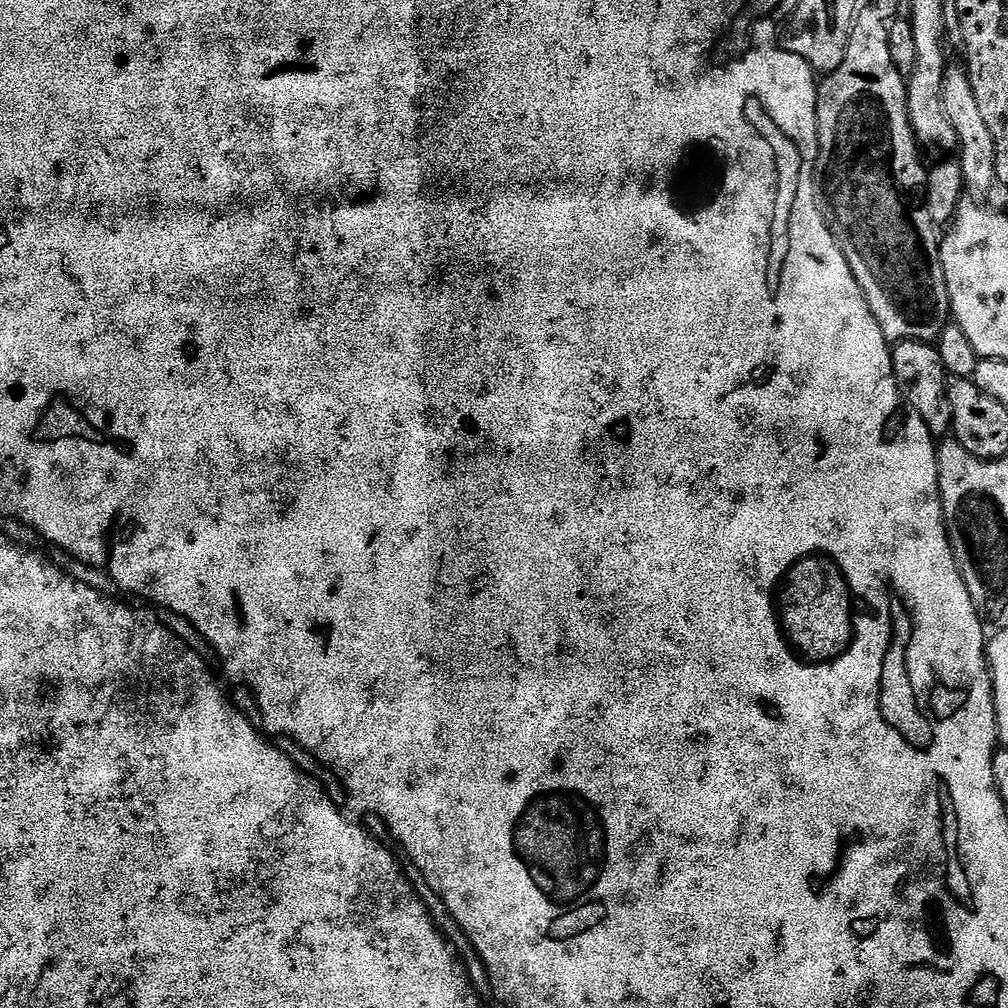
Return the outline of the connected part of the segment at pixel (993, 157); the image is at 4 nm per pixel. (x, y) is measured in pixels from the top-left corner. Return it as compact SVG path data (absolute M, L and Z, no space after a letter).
M949 67L944 74L942 86L942 102L944 113L952 124L958 138L958 163L964 175L964 187L969 193L988 192L997 187L997 150L994 148L993 134L982 119L978 107L978 98L974 98L972 83L963 67Z

